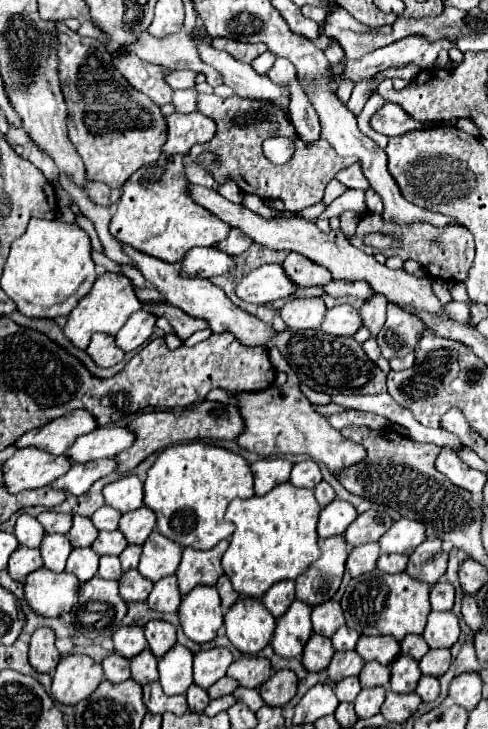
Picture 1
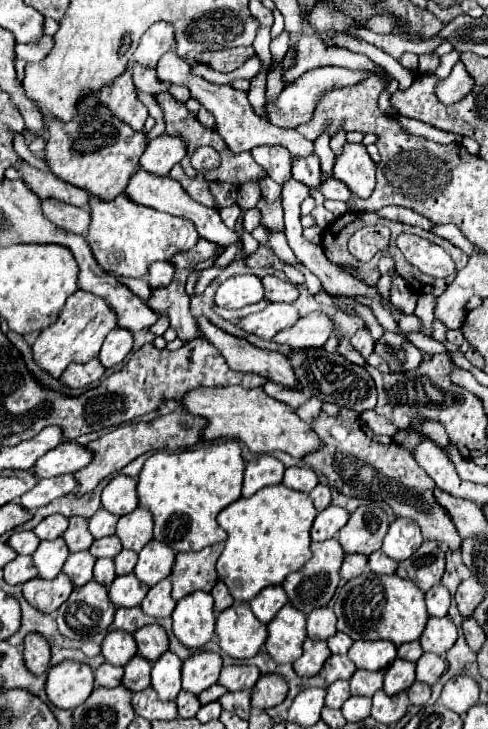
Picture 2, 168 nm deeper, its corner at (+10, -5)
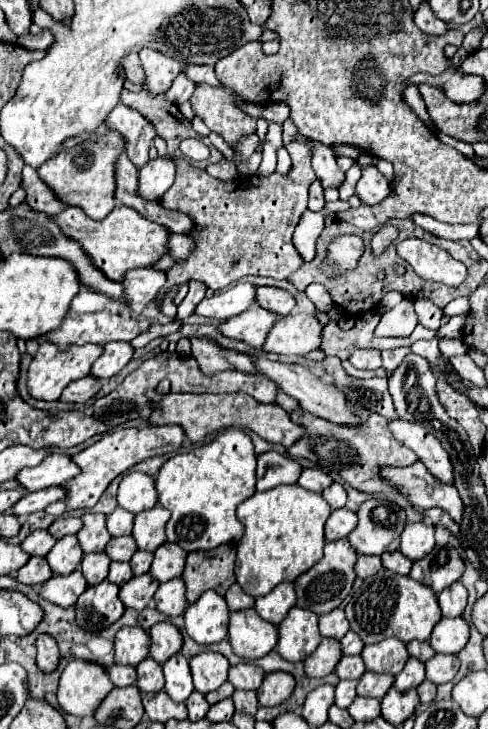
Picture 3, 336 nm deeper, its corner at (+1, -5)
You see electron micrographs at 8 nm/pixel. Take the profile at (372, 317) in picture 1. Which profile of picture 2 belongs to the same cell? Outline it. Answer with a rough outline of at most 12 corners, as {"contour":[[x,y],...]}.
{"contour":[[368,327],[352,335],[350,343],[364,357],[372,353],[374,339]]}

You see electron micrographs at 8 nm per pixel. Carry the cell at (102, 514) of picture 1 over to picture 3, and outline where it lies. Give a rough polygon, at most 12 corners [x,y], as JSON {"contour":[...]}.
{"contour":[[117,507],[107,517],[113,537],[131,535],[135,515]]}

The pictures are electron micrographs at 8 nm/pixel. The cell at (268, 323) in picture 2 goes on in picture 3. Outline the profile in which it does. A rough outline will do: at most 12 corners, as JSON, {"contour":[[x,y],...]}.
{"contour":[[255,305],[219,325],[221,335],[261,349],[279,317]]}

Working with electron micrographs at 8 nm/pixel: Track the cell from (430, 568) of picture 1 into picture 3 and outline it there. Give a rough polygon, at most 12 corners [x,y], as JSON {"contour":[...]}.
{"contour":[[451,545],[413,563],[411,579],[435,593],[461,579],[465,563]]}

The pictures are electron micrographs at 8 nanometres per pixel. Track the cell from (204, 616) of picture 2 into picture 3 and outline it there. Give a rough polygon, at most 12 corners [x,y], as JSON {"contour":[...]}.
{"contour":[[207,591],[185,611],[199,645],[227,637],[229,609]]}

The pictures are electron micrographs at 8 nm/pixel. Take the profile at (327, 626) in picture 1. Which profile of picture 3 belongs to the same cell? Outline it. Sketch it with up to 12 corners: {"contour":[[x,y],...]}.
{"contour":[[343,607],[319,615],[323,637],[343,639],[349,621]]}

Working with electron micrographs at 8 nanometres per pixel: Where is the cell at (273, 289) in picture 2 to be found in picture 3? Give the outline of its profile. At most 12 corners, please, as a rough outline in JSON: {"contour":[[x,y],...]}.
{"contour":[[257,287],[257,305],[279,317],[295,299],[283,289]]}

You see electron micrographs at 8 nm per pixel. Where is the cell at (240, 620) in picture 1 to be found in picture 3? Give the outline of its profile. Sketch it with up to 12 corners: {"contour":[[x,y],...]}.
{"contour":[[255,609],[231,613],[229,643],[243,659],[265,657],[277,627]]}

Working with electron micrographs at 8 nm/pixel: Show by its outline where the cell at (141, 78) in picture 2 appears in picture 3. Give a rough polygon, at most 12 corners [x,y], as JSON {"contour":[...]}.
{"contour":[[137,53],[121,59],[125,79],[143,85],[145,77]]}

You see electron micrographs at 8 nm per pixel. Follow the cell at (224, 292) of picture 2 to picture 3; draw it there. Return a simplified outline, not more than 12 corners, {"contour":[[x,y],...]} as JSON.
{"contour":[[237,283],[203,299],[195,315],[229,319],[255,303],[255,287]]}

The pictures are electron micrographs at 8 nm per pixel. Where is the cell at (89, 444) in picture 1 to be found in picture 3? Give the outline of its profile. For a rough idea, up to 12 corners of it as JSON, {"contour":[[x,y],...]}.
{"contour":[[51,453],[15,477],[27,491],[41,491],[79,475],[67,455]]}

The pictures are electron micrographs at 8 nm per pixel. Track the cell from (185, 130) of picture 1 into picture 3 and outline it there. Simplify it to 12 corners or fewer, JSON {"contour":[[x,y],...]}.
{"contour":[[173,159],[149,161],[139,171],[137,193],[157,201],[175,179]]}

